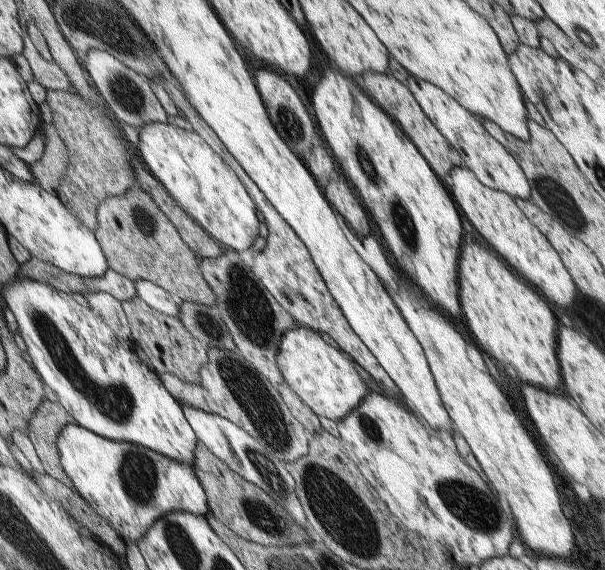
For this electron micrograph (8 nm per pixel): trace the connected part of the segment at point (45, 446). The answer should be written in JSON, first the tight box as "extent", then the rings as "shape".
{"extent":[26,397,76,491],"shape":[[[50,397],[38,405],[38,409],[32,413],[32,419],[26,429],[26,435],[42,463],[42,469],[50,477],[60,481],[62,485],[70,487],[72,491],[74,491],[74,485],[72,485],[72,479],[68,479],[68,475],[62,469],[56,441],[58,441],[60,431],[66,425],[74,425],[74,423],[76,421],[70,417],[70,413]]]}

